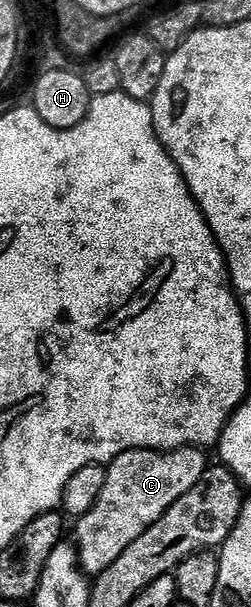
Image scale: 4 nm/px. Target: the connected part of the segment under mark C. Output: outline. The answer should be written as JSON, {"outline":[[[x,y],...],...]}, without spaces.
{"outline":[[[184,445],[181,449],[132,449],[123,451],[123,455],[110,461],[105,470],[107,483],[103,483],[103,491],[99,491],[95,507],[91,507],[91,511],[76,522],[75,544],[81,568],[86,574],[96,575],[107,571],[107,567],[111,567],[111,563],[115,563],[115,559],[119,559],[119,555],[123,555],[123,551],[127,551],[127,547],[139,539],[139,535],[149,530],[174,503],[183,499],[183,495],[187,495],[187,491],[191,491],[191,487],[203,479],[203,471],[209,468],[211,461],[205,456],[206,450]]]}

